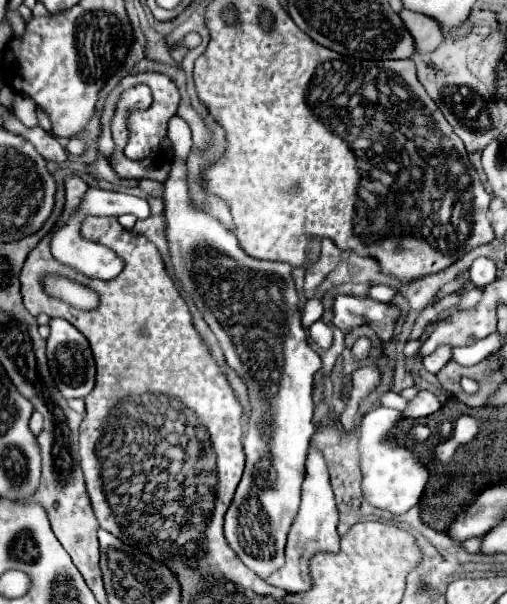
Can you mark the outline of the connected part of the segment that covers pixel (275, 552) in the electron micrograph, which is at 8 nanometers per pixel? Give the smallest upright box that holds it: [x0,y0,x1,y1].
[164,115,320,579]

